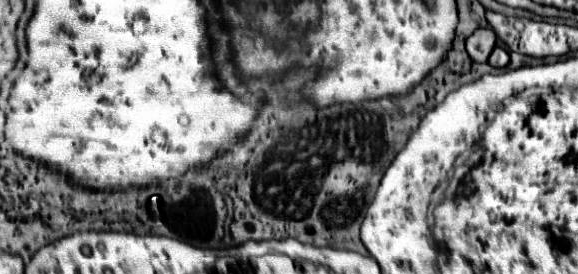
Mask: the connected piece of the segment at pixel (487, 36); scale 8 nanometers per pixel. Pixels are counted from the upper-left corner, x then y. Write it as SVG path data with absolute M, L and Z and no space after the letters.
M479 28L467 38L465 47L475 62L487 62L495 48L495 32L491 28Z

